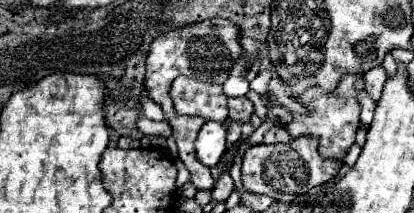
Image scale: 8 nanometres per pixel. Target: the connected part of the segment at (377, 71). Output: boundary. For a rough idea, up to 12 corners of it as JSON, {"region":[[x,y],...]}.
{"region":[[374,67],[364,75],[364,89],[380,101],[386,71]]}

